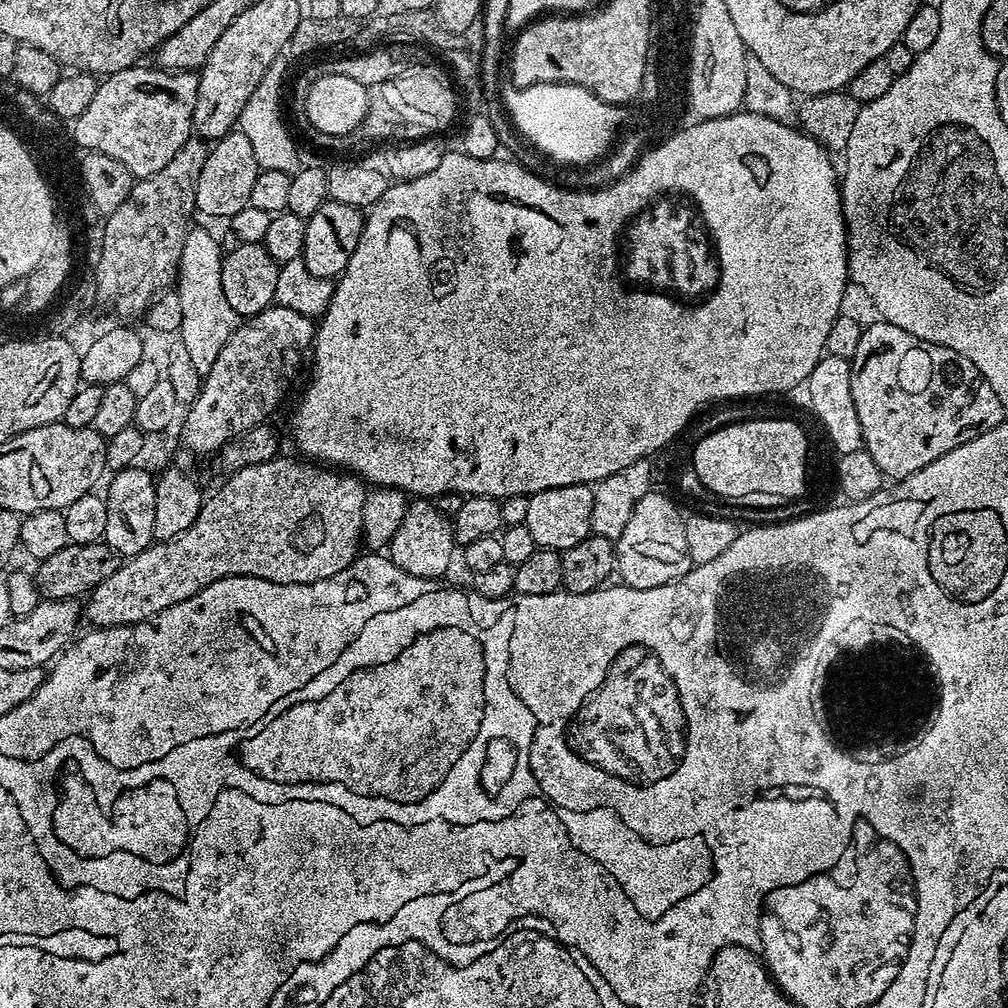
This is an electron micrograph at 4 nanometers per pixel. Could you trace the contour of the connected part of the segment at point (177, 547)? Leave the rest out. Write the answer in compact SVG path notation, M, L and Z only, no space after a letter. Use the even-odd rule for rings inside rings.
M277 458L266 460L261 464L248 465L231 473L227 477L228 481L209 500L207 497L201 503L198 518L194 518L194 522L189 528L182 530L180 534L169 540L158 540L149 544L136 556L127 557L123 563L116 567L114 574L110 574L110 578L106 578L106 582L102 582L97 588L92 589L90 593L92 601L86 604L87 623L89 620L92 623L89 625L93 629L98 629L117 628L123 624L137 624L139 620L149 620L154 614L158 614L194 594L198 594L206 586L210 586L227 576L257 576L263 580L278 582L279 584L309 584L310 582L325 580L342 570L346 570L346 566L350 566L356 561L356 557L362 548L364 534L362 530L362 502L366 491L365 481L347 470L337 470L332 466L321 466L319 463L309 462L304 458L299 459L283 460L283 458Z

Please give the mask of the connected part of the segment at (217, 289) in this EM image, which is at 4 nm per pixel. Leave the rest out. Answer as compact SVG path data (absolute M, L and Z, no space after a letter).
M192 226L185 231L174 289L174 295L182 308L178 338L185 344L191 361L202 374L210 370L218 350L228 341L238 323L236 311L230 306L230 302L226 302L226 294L222 294L223 261L219 242L206 229Z

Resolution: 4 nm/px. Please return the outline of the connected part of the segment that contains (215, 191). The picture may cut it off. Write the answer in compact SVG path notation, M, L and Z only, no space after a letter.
M238 130L227 132L221 140L209 147L202 174L198 174L196 212L224 218L238 214L238 210L249 204L250 189L254 186L254 178L258 178L260 169L259 162L254 158L254 149L250 146L250 138Z

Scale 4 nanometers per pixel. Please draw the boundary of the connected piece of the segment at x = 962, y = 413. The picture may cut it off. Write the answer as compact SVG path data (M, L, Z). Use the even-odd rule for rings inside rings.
M877 319L875 323L861 331L858 346L851 358L850 398L854 400L854 410L858 412L858 426L862 428L862 438L864 439L863 449L870 454L870 458L874 458L874 462L878 462L878 470L882 470L885 477L892 479L893 476L896 480L904 480L907 476L922 471L923 468L924 471L931 469L932 463L938 458L942 458L942 454L950 454L950 450L978 438L986 430L994 430L994 426L998 426L1006 419L1006 410L1002 406L1002 402L998 402L998 394L994 394L994 390L990 390L990 382L986 382L984 375L980 373L978 366L974 366L974 362L970 362L970 358L958 354L958 350L950 350L946 346L938 346L934 342L926 342L922 338L914 338L914 334L906 334L906 330L885 320Z

